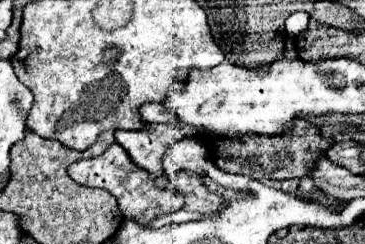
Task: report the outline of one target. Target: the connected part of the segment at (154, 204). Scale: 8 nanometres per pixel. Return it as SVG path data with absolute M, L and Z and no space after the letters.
M113 143L103 155L93 157L93 159L81 159L77 163L73 163L69 167L69 175L87 187L101 187L107 189L111 195L117 197L119 201L119 209L125 217L133 217L145 225L153 223L157 217L165 215L165 213L173 213L185 207L185 195L179 191L171 191L171 189L157 189L151 175L143 173L143 169L137 169L137 165L133 165L133 161L129 159L129 155L125 153L125 149L119 143Z

